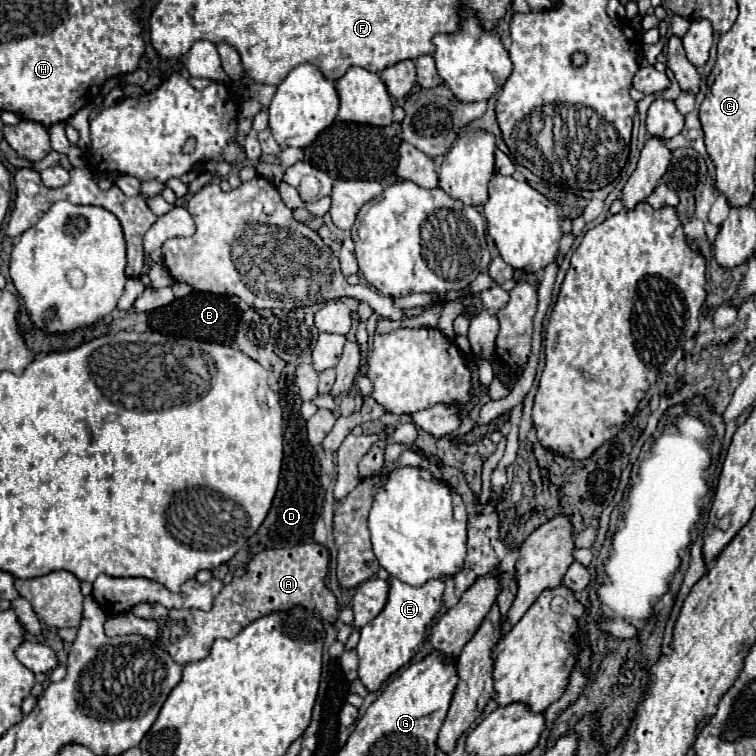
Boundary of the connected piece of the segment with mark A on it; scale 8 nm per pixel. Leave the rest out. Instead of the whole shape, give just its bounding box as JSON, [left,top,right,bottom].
[105,543,337,663]

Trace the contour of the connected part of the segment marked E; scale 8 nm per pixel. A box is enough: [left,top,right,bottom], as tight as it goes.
[357,577,445,691]

